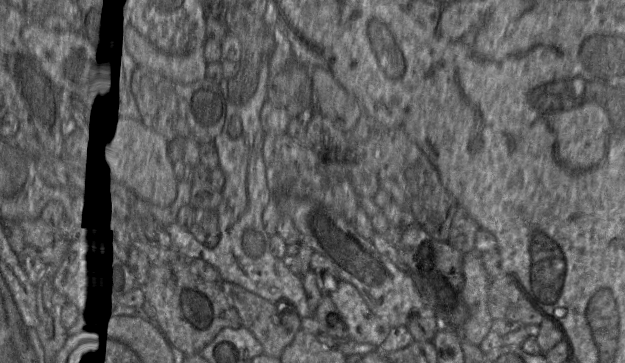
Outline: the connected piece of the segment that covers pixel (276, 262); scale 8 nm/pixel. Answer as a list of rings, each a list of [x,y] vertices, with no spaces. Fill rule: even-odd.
[[[277,24],[268,27],[274,39],[274,48],[270,54],[264,56],[261,62],[258,84],[253,96],[244,104],[237,105],[227,100],[228,79],[223,77],[219,83],[226,98],[225,123],[221,133],[213,140],[218,152],[219,167],[226,179],[222,190],[222,201],[216,210],[219,218],[219,243],[214,248],[208,248],[177,222],[167,225],[165,229],[171,237],[172,247],[182,257],[188,260],[206,261],[219,271],[223,281],[240,285],[251,293],[276,304],[279,309],[295,310],[303,319],[313,315],[308,306],[301,276],[293,274],[281,259],[272,254],[270,235],[262,222],[263,211],[273,195],[267,185],[263,158],[266,133],[261,123],[261,111],[268,100],[269,77],[275,76],[291,63],[296,63],[285,34],[286,26]],[[234,114],[240,118],[242,124],[242,133],[238,137],[231,137],[228,133],[228,125]]]

